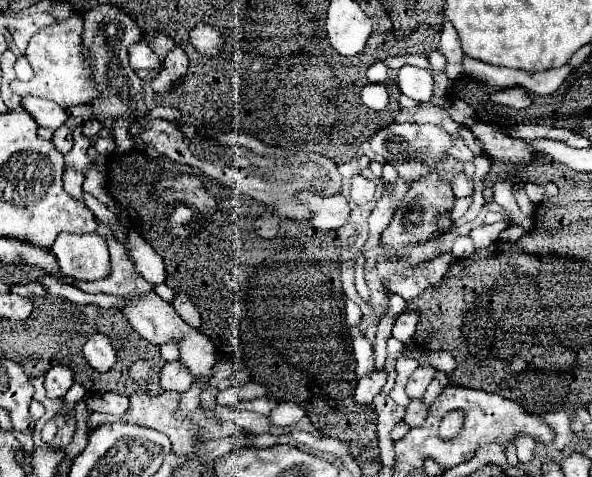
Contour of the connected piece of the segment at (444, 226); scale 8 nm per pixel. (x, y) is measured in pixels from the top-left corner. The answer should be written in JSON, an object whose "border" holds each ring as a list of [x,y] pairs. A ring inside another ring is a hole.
{"border":[[[442,214],[442,216],[436,220],[436,224],[438,224],[438,230],[436,230],[434,238],[430,238],[428,242],[436,242],[436,240],[440,240],[446,232],[450,232],[450,230],[454,228],[454,222],[450,220],[450,214]]]}

